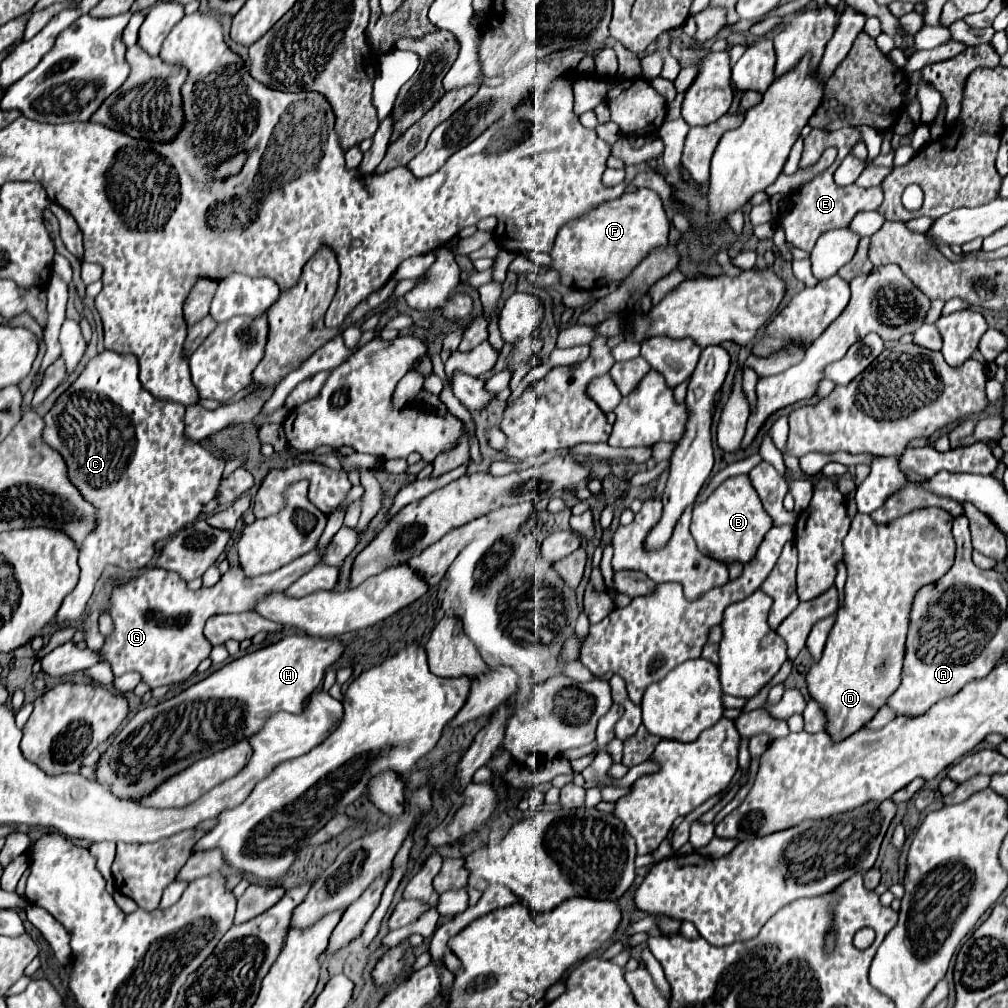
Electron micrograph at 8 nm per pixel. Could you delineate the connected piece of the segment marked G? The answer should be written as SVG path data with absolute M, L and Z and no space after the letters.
M309 551L279 571L253 579L245 577L241 568L230 567L215 587L201 587L197 591L187 589L179 575L163 569L151 569L127 579L111 591L109 615L113 619L113 633L105 637L105 643L99 649L99 661L109 663L113 675L137 671L141 681L151 689L181 683L211 653L209 641L203 637L203 627L209 617L249 611L249 603L253 603L257 595L285 591L305 575L313 563L317 563L317 551Z

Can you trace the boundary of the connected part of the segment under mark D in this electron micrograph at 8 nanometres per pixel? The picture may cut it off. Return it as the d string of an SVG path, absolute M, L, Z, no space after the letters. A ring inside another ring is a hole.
M923 507L891 521L889 525L877 525L869 515L857 513L853 525L843 539L847 583L845 603L837 611L837 621L827 637L821 659L807 671L807 691L819 703L825 715L825 731L835 743L847 739L863 725L867 725L875 713L887 703L901 683L901 667L905 657L905 637L909 629L909 613L915 593L929 583L937 583L955 561L955 541L951 535L953 517L937 507Z

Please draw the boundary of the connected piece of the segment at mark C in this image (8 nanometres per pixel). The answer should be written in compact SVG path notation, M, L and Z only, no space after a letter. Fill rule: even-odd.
M103 351L89 361L79 379L57 399L55 407L45 415L43 439L49 447L61 453L69 467L69 479L79 495L97 509L97 527L83 539L79 551L79 587L65 597L55 621L67 623L81 619L85 605L93 593L95 581L105 565L117 565L124 570L138 570L153 559L153 545L177 533L187 523L195 521L205 503L215 497L217 481L223 475L225 461L215 457L199 443L185 437L185 406L153 397L139 383L139 367L135 357Z

